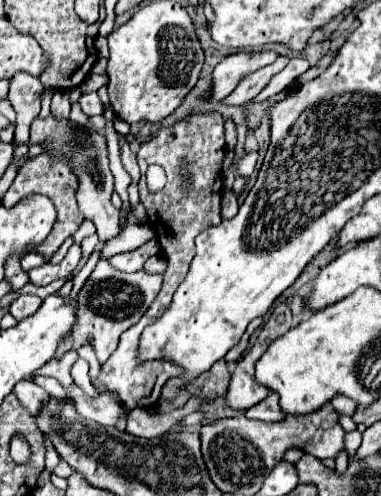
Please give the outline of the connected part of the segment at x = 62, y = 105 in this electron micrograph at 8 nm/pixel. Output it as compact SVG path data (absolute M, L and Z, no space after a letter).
M57 91L52 98L50 109L57 119L68 118L71 110L70 91Z

